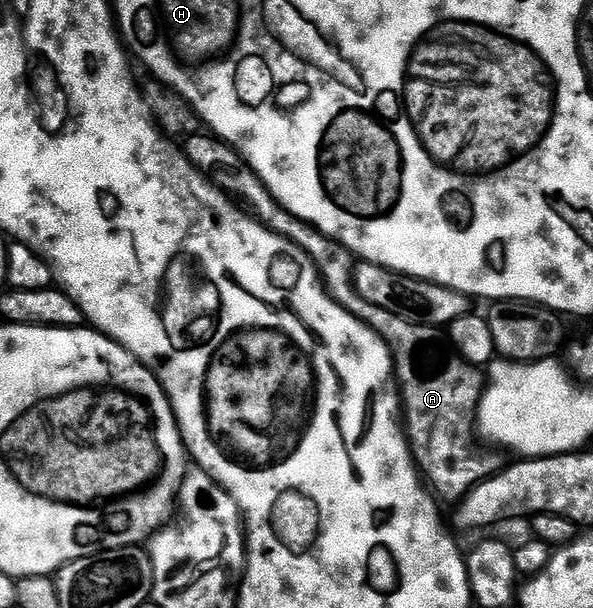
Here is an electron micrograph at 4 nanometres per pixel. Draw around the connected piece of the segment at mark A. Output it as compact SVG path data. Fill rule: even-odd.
M198 134L184 137L183 151L190 163L199 169L209 183L226 194L242 196L249 203L248 211L258 223L264 224L275 235L284 237L303 249L316 266L330 298L347 309L355 318L359 318L368 328L375 329L383 338L383 342L389 344L395 361L395 380L403 401L403 427L418 469L431 488L433 483L432 491L442 501L445 499L456 502L476 484L500 472L503 461L489 452L481 453L473 445L477 409L481 403L481 394L485 391L486 377L482 373L480 376L477 373L480 371L474 365L460 358L445 360L440 368L436 360L437 352L429 345L435 336L434 329L427 324L412 324L401 320L395 314L391 314L391 310L371 306L371 302L364 300L353 285L353 253L337 240L318 232L313 225L304 224L299 218L292 216L265 189L265 183L248 166L241 166L237 172L239 157L236 150L212 134Z

